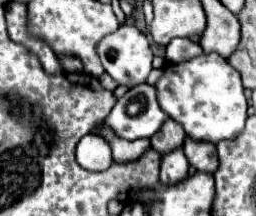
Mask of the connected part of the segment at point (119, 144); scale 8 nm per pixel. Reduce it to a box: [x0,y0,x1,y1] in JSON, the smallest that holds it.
[93,121,149,163]

